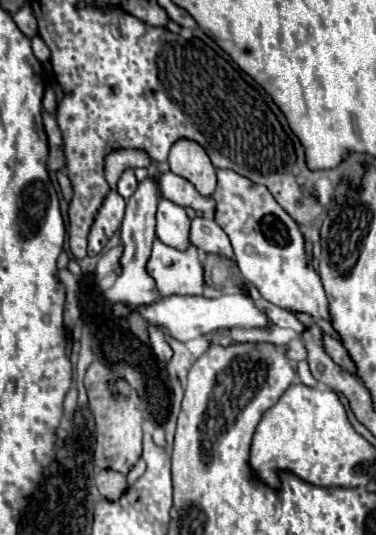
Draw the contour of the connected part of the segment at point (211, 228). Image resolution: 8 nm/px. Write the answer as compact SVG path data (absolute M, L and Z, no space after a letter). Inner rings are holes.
M195 216L191 220L189 240L203 252L219 252L221 256L233 258L233 248L231 248L229 236L223 232L223 228L213 218Z

